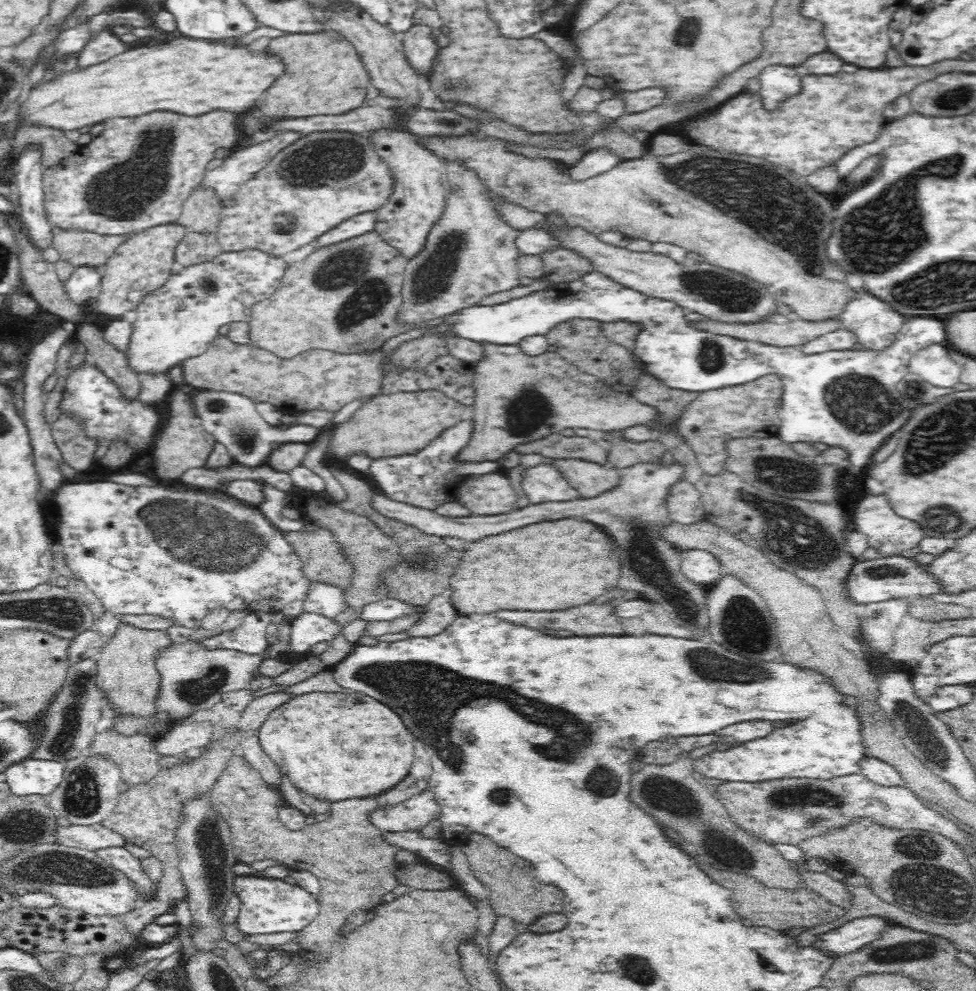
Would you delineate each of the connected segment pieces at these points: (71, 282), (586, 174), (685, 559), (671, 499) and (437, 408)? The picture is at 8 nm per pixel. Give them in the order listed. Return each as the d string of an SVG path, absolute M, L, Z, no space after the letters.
M80 267L75 269L73 274L74 276L64 282L64 290L74 306L82 306L86 300L98 296L101 283L100 268Z
M598 147L583 154L580 160L571 167L570 172L574 179L590 178L601 172L608 172L623 160L618 153L612 152L612 149Z
M702 550L682 551L681 571L694 585L715 584L724 574L722 563L709 552Z
M680 480L672 486L670 496L666 498L666 507L672 523L690 525L703 521L705 517L700 492L687 481Z
M428 389L414 392L392 392L378 394L354 414L354 418L346 424L340 424L332 432L330 452L338 458L346 458L356 450L374 456L402 456L406 452L416 452L424 448L434 436L438 436L446 428L468 420L468 405L462 404L452 394L441 390Z

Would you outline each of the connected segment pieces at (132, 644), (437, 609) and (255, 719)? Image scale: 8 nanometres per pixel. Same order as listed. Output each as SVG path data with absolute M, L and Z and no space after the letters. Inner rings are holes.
M119 624L116 634L106 640L95 660L96 688L103 693L109 706L116 710L110 731L122 736L144 735L151 738L160 736L172 728L171 722L158 720L157 704L161 686L161 674L157 669L157 656L166 651L173 641L166 631L140 630L133 626Z
M436 594L430 597L430 602L424 607L424 612L405 632L412 637L434 636L434 634L440 634L446 626L450 626L450 622L456 616L458 614L452 608L450 600L444 598L442 594Z
M287 689L253 698L243 710L236 727L249 733L255 733L262 726L269 712L284 704L284 702L288 702L292 696L294 696L294 693L290 693Z

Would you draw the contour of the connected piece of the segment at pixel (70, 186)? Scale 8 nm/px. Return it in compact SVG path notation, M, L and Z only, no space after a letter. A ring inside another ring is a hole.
M154 112L138 118L112 118L104 124L104 132L88 146L78 148L41 174L42 204L53 228L93 232L102 236L138 233L162 224L174 223L181 215L178 208L199 186L206 169L219 148L236 149L238 132L232 112L208 112L202 116L178 116L172 112ZM194 132L204 132L204 140L190 140Z

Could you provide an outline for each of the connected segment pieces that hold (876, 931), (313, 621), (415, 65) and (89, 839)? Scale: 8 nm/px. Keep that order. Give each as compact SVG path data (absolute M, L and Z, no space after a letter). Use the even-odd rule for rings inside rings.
M882 917L855 918L832 931L821 934L815 944L838 957L857 952L879 940L891 926L893 924Z
M304 612L291 621L290 652L306 653L310 645L330 641L342 628L321 614Z
M412 26L399 35L404 54L412 70L429 77L436 66L439 47L431 36L430 26Z
M102 824L59 826L56 837L58 837L58 843L64 846L92 852L105 848L116 848L116 846L118 848L125 847L128 843L121 834L106 828Z

